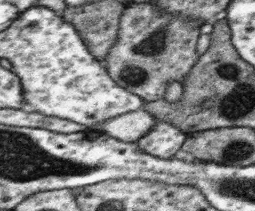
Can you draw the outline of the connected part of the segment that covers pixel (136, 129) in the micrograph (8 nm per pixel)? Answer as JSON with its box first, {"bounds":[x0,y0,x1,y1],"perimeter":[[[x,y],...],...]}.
{"bounds":[98,109,156,143],"perimeter":[[[140,109],[100,122],[98,132],[103,131],[105,134],[115,136],[116,139],[130,143],[146,135],[154,124],[156,123],[152,114]]]}

